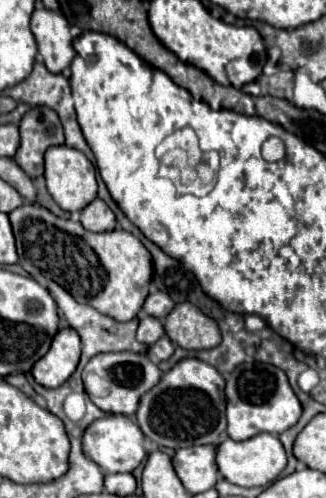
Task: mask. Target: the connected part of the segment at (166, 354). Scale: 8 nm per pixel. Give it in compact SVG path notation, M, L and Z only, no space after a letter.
M163 336L157 344L153 344L153 346L149 348L149 354L157 356L157 360L169 360L171 354L173 354L173 350L175 350L175 346L171 344L171 340L169 340L167 336Z

